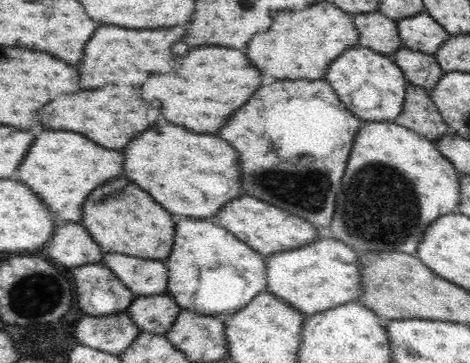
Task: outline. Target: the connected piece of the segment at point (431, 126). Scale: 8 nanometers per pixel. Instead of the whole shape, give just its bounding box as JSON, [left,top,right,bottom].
[394,83,451,142]

